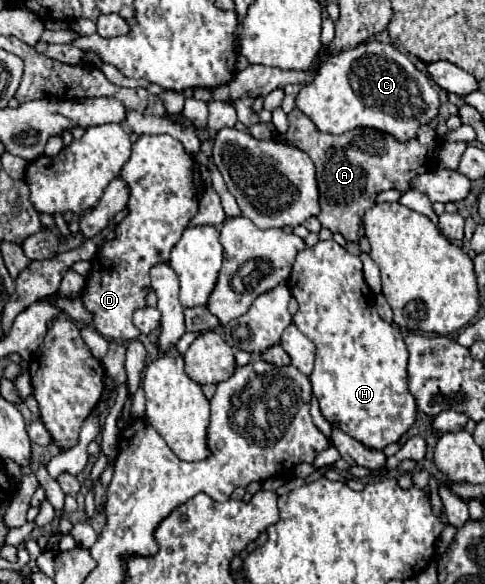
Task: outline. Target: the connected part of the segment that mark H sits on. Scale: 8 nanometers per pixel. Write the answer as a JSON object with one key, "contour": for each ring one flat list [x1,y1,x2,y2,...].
{"contour":[[334,240,318,242,298,252,292,274,288,278,288,288,300,306,294,316,294,324,316,346,316,362,310,374,310,382,324,418,338,424,342,432,356,438,368,448,382,450,388,444,398,442,398,438,416,420,416,404,406,388,408,350,404,346,400,328,382,322,382,318,378,316,372,290,364,280,362,260]]}

